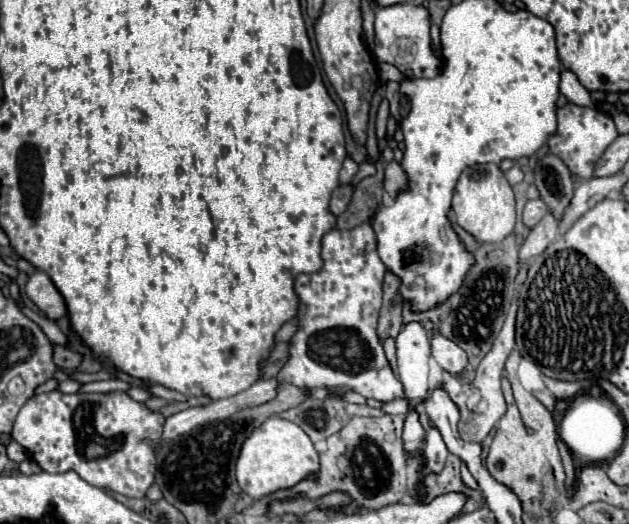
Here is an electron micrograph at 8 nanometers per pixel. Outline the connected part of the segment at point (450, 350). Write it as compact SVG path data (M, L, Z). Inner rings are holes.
M434 330L432 334L432 358L450 374L462 372L468 364L466 360L466 352L452 340L448 340L446 336L442 336L438 330Z

